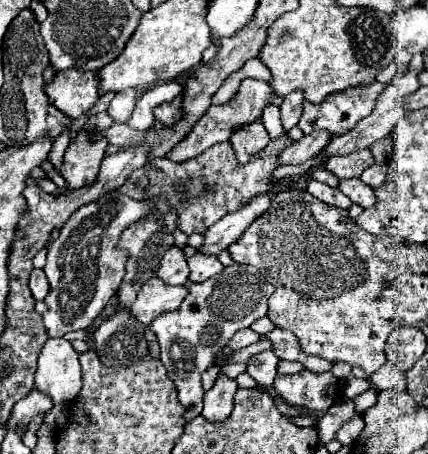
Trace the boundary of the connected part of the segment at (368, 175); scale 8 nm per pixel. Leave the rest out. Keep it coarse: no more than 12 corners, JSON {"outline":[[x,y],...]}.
{"outline":[[386,164],[364,170],[360,180],[372,188],[384,186]]}

